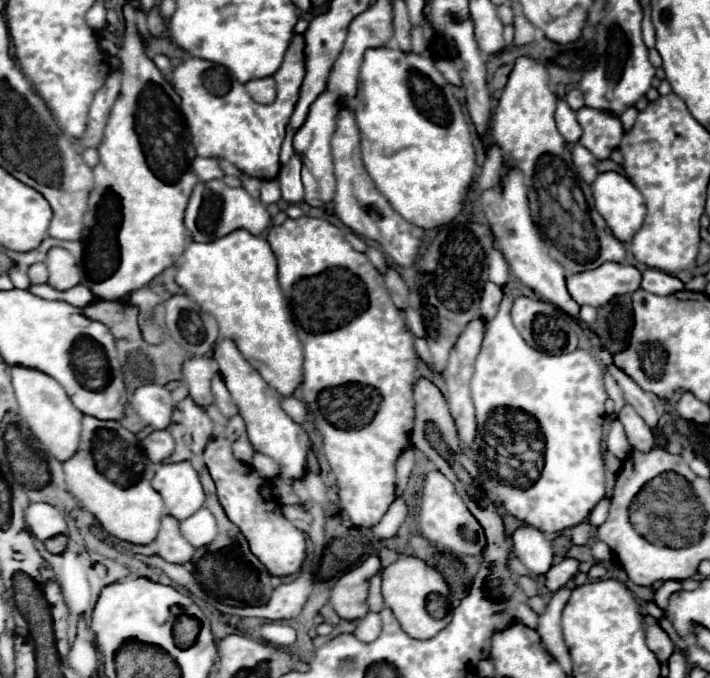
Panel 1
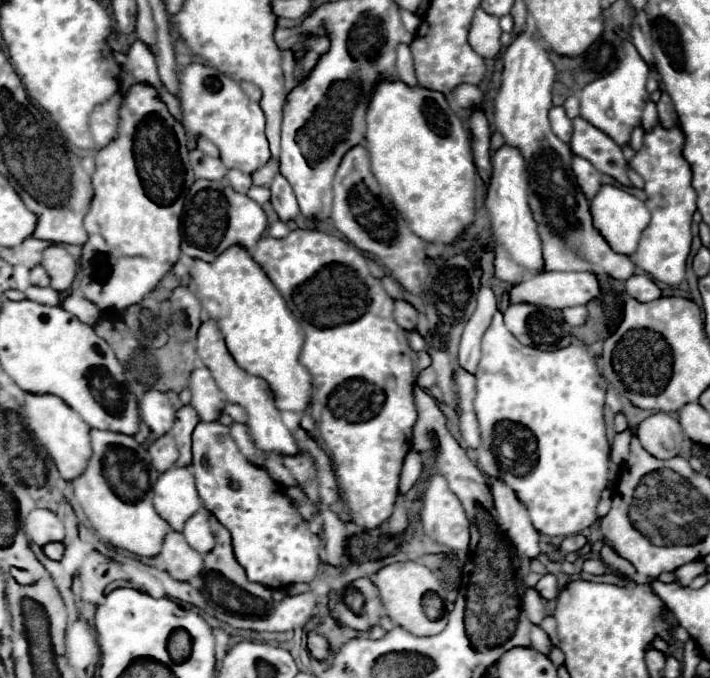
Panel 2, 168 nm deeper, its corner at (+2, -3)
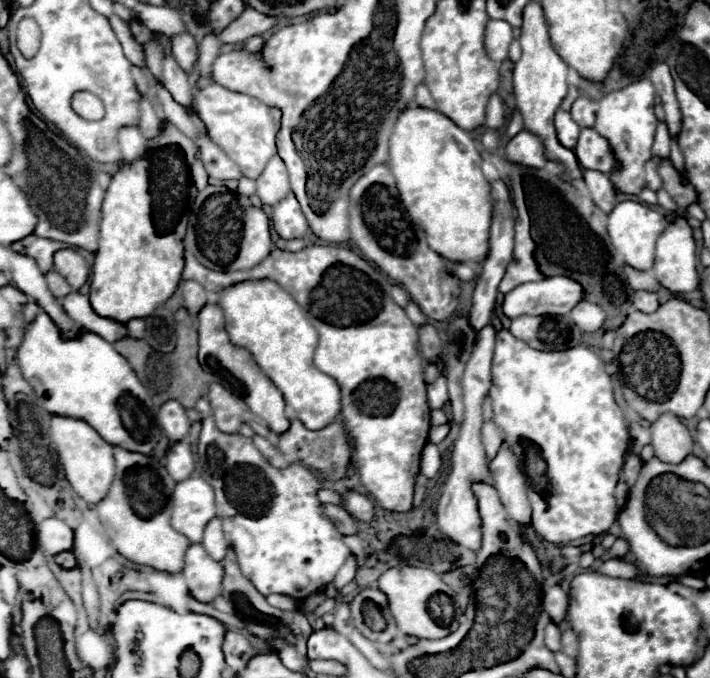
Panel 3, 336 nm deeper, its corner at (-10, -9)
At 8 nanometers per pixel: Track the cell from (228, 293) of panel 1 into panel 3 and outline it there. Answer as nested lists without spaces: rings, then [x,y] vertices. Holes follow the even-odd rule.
[[[270,279],[240,281],[222,289],[220,307],[226,317],[230,341],[252,355],[260,371],[282,391],[288,409],[308,429],[320,429],[332,423],[340,411],[340,389],[330,375],[324,375],[312,363],[320,335],[312,327],[310,311],[302,309],[292,295]]]

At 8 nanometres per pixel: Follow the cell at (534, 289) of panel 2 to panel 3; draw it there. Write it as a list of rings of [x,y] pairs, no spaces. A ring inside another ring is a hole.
[[[546,277],[506,293],[502,311],[510,319],[518,315],[566,315],[584,295],[584,287],[570,277]]]

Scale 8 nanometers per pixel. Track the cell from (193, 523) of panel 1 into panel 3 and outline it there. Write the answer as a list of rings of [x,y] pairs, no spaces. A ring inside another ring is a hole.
[[[212,519],[206,525],[202,545],[204,545],[204,549],[208,551],[208,555],[212,559],[216,559],[216,561],[222,561],[224,559],[226,549],[228,549],[228,543],[224,539],[224,533],[222,533],[222,527],[220,527],[220,519]]]

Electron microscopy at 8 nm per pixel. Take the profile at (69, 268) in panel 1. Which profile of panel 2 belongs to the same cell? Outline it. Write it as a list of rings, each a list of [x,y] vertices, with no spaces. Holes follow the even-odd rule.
[[[50,245],[44,249],[44,257],[42,257],[42,265],[46,269],[46,273],[50,275],[50,287],[58,289],[58,291],[68,291],[78,265],[74,261],[74,257],[62,247],[62,245]]]

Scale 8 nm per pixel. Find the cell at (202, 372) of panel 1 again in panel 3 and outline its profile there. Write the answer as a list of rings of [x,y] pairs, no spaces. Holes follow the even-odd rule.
[[[212,383],[206,397],[212,405],[212,417],[216,419],[218,429],[224,433],[238,433],[238,427],[244,421],[244,411],[246,411],[240,399],[236,399],[220,383]]]

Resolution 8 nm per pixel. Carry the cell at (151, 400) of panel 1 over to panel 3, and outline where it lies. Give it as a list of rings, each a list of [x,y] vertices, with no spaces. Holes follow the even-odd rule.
[[[166,401],[158,411],[158,425],[166,431],[170,441],[180,441],[190,429],[190,419],[178,401]]]

